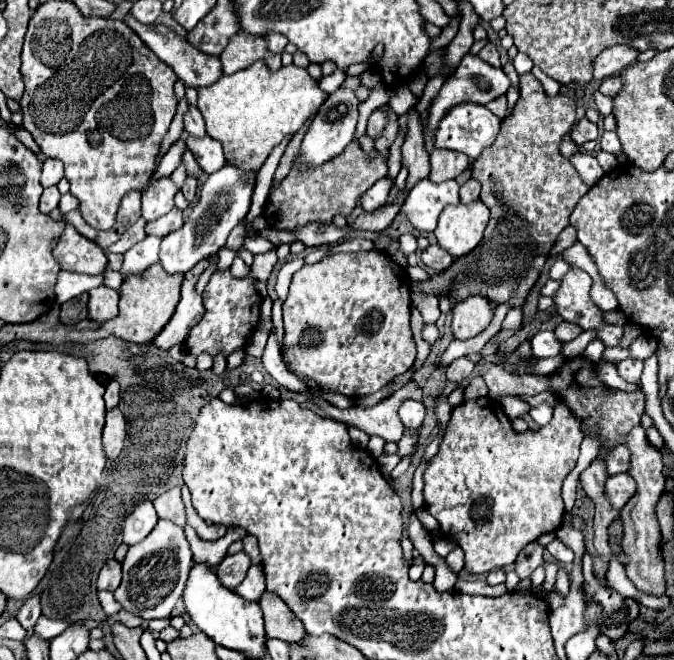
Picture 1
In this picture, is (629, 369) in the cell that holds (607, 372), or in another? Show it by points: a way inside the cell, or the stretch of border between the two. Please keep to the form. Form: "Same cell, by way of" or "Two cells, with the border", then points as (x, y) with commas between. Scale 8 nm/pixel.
Two cells, with the border (616, 365), (618, 373), (620, 374), (620, 377), (622, 377), (622, 379), (625, 379), (628, 383), (640, 384)

